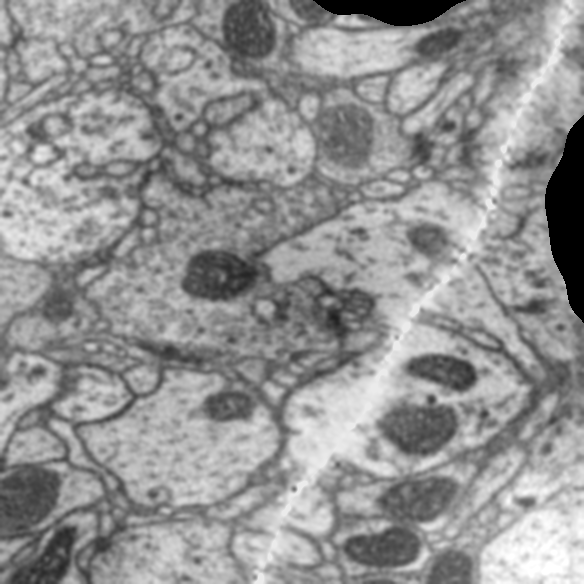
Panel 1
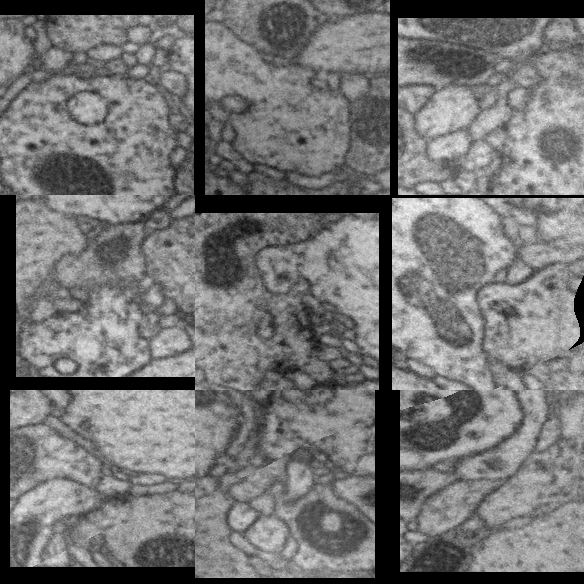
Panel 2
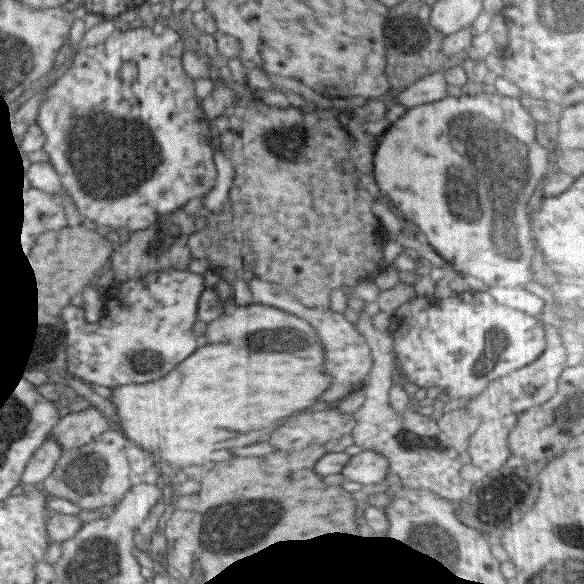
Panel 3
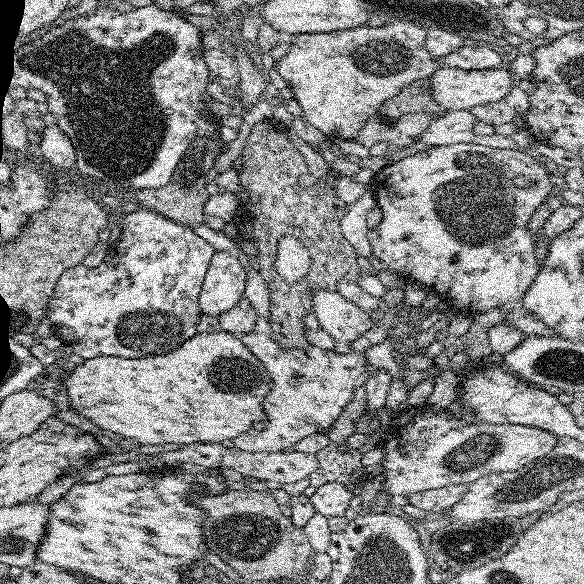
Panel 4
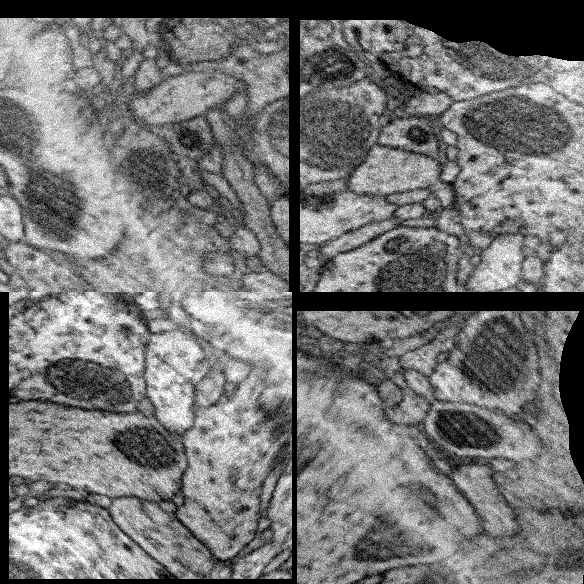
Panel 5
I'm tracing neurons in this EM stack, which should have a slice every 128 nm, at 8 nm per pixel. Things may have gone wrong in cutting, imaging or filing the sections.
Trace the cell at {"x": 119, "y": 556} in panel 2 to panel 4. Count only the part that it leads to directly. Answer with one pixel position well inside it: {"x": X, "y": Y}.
{"x": 250, "y": 530}

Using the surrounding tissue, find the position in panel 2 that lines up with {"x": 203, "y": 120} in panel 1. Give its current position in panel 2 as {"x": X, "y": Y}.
{"x": 235, "y": 113}

